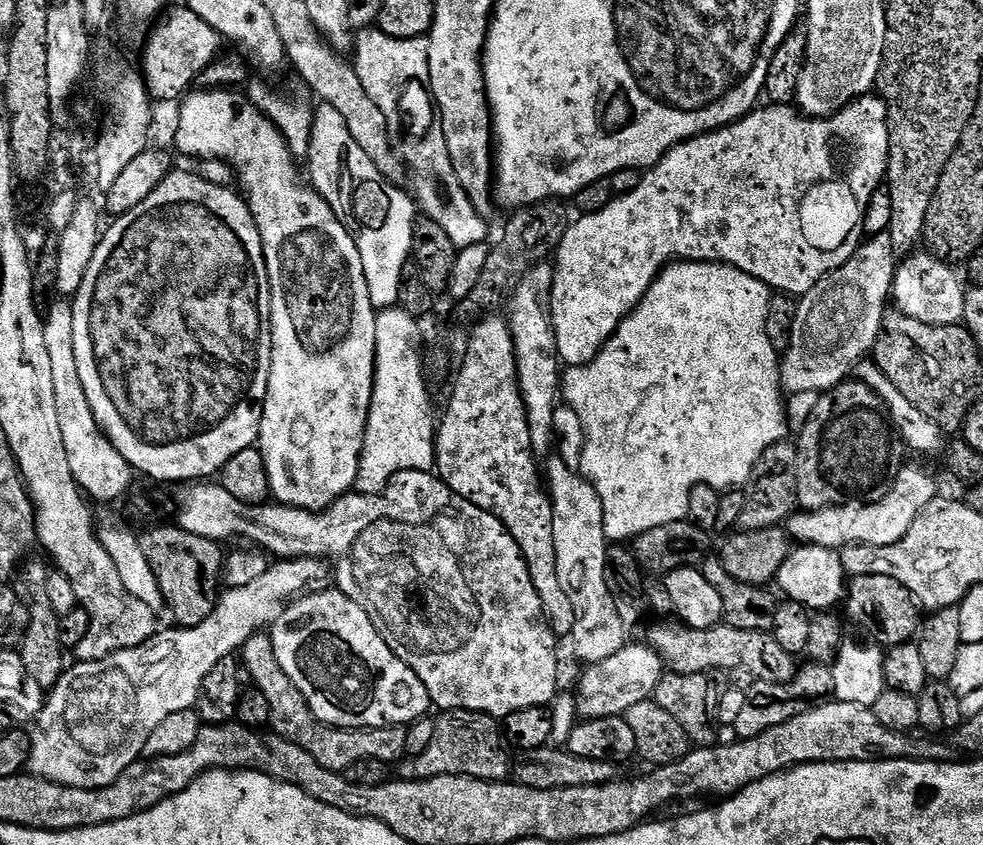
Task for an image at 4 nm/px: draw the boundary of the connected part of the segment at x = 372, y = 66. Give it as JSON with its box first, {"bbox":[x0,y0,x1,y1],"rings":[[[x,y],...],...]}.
{"bbox":[354,28,429,133],"rings":[[[379,28],[361,29],[354,40],[354,67],[359,81],[365,87],[374,104],[386,117],[389,133],[397,133],[403,127],[400,104],[407,87],[429,84],[429,44],[425,37],[418,39],[391,38]]]}

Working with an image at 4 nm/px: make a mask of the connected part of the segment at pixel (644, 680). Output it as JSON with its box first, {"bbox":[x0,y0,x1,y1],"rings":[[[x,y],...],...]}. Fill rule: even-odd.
{"bbox":[574,642,666,720],"rings":[[[629,642],[616,654],[610,654],[610,658],[587,665],[583,670],[585,672],[580,676],[580,685],[574,688],[574,695],[576,711],[586,720],[624,716],[630,706],[638,706],[638,702],[649,699],[655,693],[660,679],[666,674],[660,656],[644,642]]]}

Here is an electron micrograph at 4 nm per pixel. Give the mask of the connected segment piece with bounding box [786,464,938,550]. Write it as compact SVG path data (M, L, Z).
M906 464L895 480L895 486L884 499L865 504L863 501L824 507L818 511L802 510L789 517L789 535L800 544L842 550L855 544L888 546L901 541L921 510L937 499L935 480L922 468Z

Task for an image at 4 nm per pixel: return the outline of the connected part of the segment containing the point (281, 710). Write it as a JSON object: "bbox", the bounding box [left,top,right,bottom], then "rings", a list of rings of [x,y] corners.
{"bbox":[242,632,407,773],"rings":[[[259,632],[252,635],[242,649],[242,664],[254,680],[253,685],[266,696],[270,706],[271,731],[277,736],[302,746],[318,766],[326,766],[331,772],[347,773],[354,762],[362,762],[366,758],[374,758],[395,765],[406,753],[407,727],[389,726],[386,728],[333,728],[331,724],[323,724],[308,709],[308,703],[299,697],[285,672],[278,666],[274,657],[271,635]]]}

